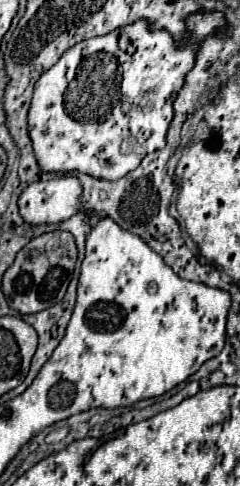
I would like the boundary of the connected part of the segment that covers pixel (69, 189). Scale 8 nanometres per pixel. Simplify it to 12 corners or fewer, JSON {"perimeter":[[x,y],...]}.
{"perimeter":[[76,176],[30,184],[28,224],[60,224],[82,210]]}

